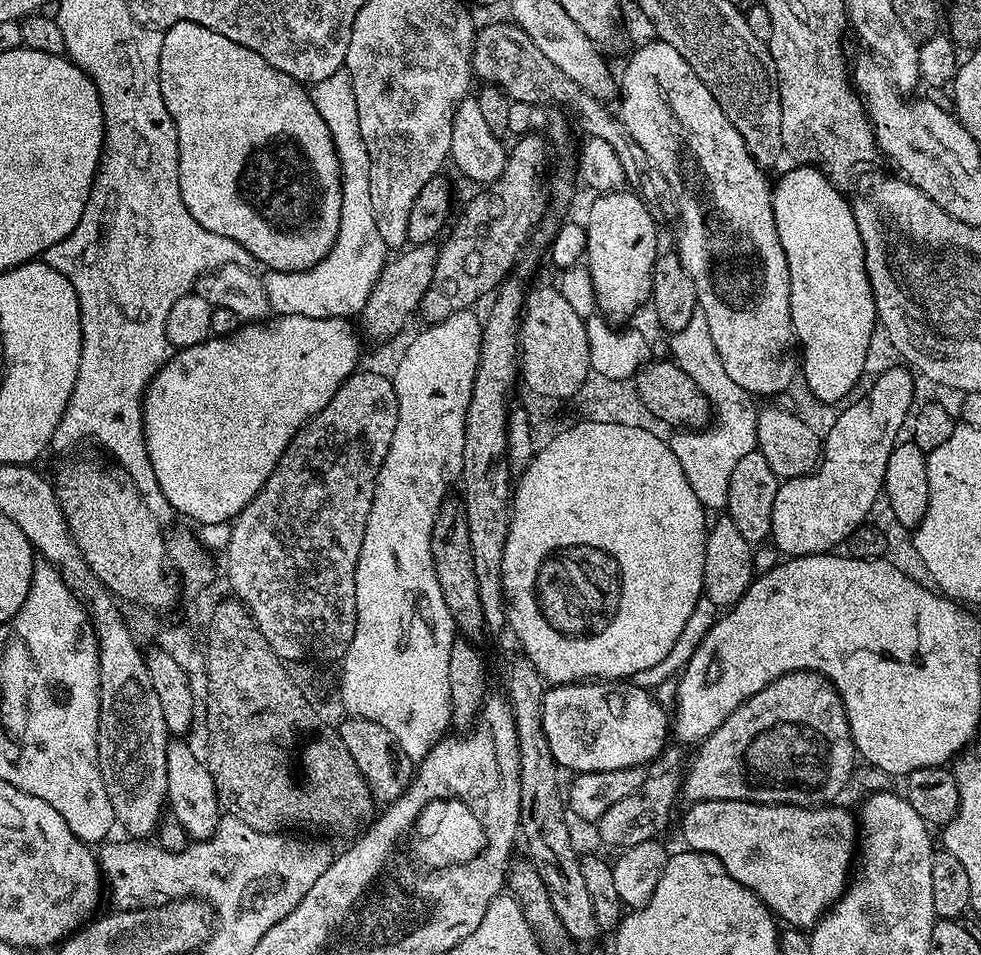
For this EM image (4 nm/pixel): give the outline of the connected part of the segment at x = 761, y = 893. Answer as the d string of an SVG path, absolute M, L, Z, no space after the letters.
M703 800L687 810L684 840L688 844L685 845L691 851L718 857L724 869L753 892L785 925L811 929L843 896L850 883L854 857L858 852L858 820L847 807L803 808L793 804L755 804L745 800Z

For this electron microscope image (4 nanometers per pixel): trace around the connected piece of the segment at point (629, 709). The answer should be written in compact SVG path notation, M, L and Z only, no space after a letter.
M577 682L574 684L557 684L549 687L544 693L542 702L542 730L546 730L546 742L550 742L550 754L554 754L557 765L569 773L605 772L611 768L640 768L648 764L664 748L668 736L670 740L670 716L666 708L656 700L651 691L639 688L631 682Z

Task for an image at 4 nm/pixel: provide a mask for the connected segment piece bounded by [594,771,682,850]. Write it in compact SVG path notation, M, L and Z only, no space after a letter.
M660 772L657 776L649 775L634 790L634 794L626 794L626 798L614 802L606 814L602 814L600 820L595 821L594 828L600 835L600 840L604 844L609 844L615 850L633 848L638 846L638 842L655 840L661 834L660 831L671 822L672 807L682 796L682 776L676 772Z

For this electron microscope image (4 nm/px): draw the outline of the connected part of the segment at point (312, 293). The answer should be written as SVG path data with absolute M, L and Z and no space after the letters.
M341 70L311 85L310 95L322 122L330 130L334 150L340 163L342 186L342 214L338 226L338 238L322 262L301 272L263 273L262 279L269 309L276 316L305 316L306 318L343 317L344 296L363 286L371 286L380 273L382 243L374 224L374 211L370 204L370 154L366 154L366 142L362 142L362 130L358 130L358 106L354 102L354 90L347 71Z

